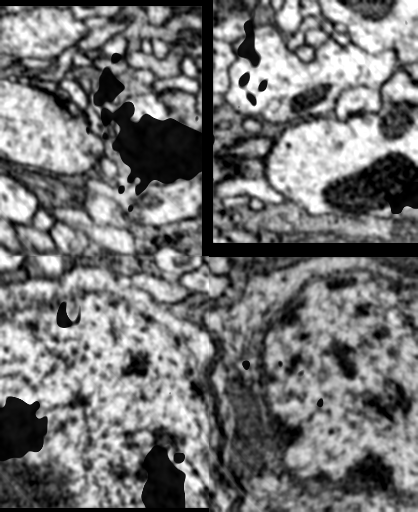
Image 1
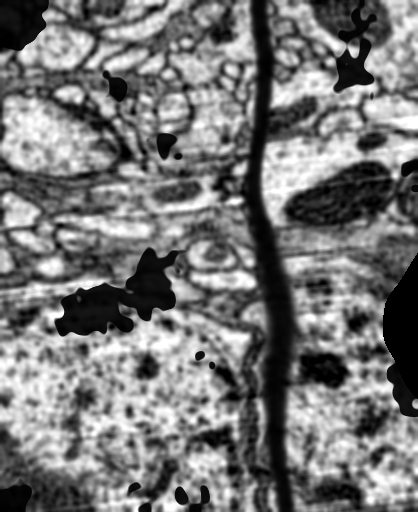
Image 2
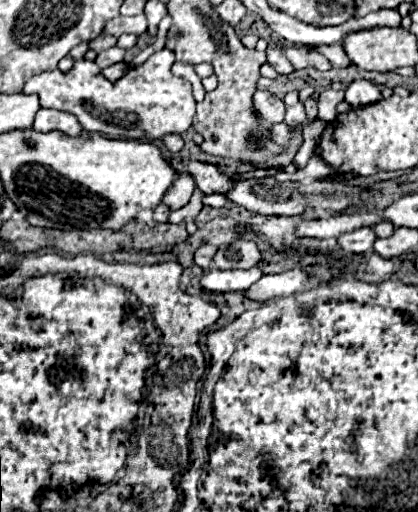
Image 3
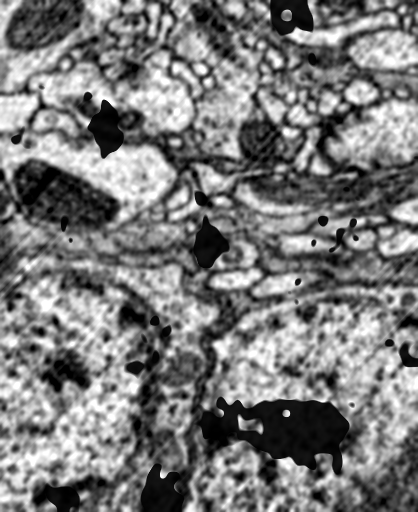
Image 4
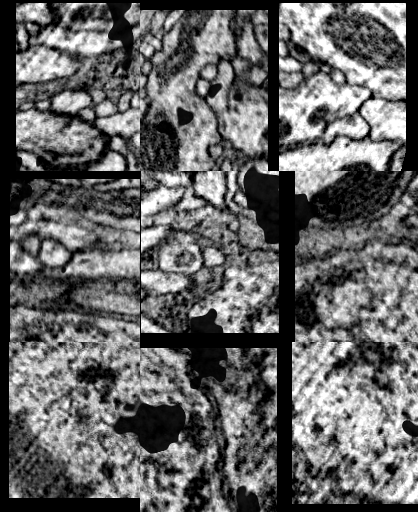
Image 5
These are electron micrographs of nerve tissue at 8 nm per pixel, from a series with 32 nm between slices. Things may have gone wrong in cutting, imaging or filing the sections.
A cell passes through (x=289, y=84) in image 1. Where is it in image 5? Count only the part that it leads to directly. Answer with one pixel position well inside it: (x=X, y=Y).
(x=260, y=122)

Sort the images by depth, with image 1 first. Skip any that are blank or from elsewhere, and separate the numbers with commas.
1, 2, 3, 4, 5

